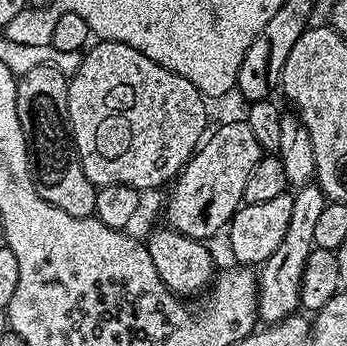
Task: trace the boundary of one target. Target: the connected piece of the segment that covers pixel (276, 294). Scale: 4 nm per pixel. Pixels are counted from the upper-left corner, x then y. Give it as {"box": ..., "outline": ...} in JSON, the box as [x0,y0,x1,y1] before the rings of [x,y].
{"box":[257,182,329,324],"outline":[[[314,182],[306,184],[294,193],[293,215],[290,216],[289,226],[285,229],[285,238],[281,238],[281,246],[277,246],[277,250],[260,267],[257,276],[258,312],[264,323],[272,324],[281,321],[298,311],[301,274],[304,273],[305,262],[308,261],[308,256],[315,247],[313,233],[317,230],[321,210],[325,210],[327,203],[329,203],[327,195]]]}

